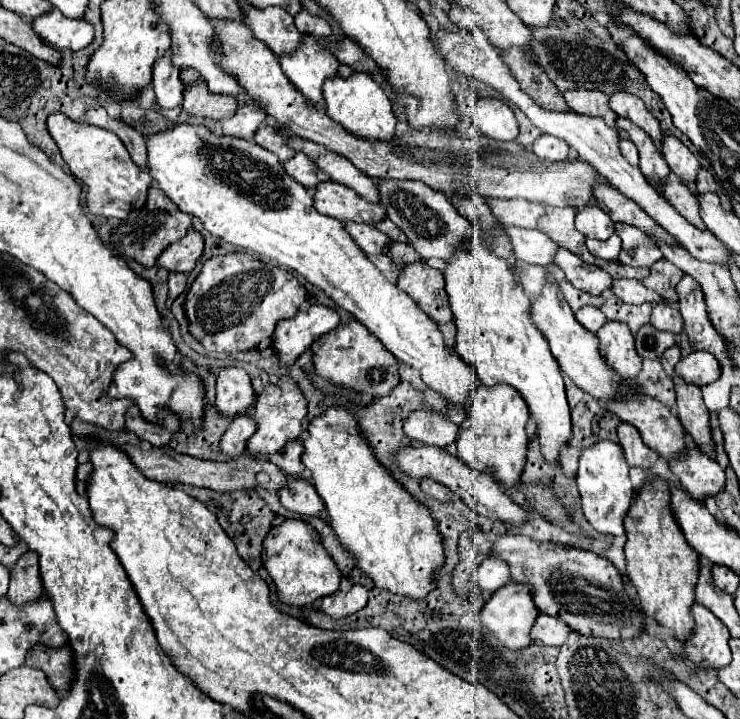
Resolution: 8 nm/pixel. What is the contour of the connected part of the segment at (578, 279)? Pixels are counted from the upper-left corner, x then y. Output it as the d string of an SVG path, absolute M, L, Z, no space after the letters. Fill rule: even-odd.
M558 248L556 264L564 270L566 280L572 286L588 292L590 296L600 296L600 294L612 290L612 276L606 270L600 270L598 266L586 264L576 254L572 254L564 248Z

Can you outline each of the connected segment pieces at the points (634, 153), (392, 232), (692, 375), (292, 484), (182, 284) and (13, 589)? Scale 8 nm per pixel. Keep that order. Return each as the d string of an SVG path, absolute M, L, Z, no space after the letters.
M626 138L620 140L620 152L632 166L638 166L638 150L630 140L626 140Z
M386 218L386 220L382 220L382 222L378 222L378 224L376 224L376 228L378 228L378 230L382 230L384 234L388 234L388 236L390 236L390 240L396 240L396 242L404 242L404 244L408 244L408 238L404 236L404 232L402 232L394 222L390 222L388 218Z
M692 352L678 362L676 374L680 374L688 384L704 386L704 384L712 384L712 380L718 380L720 364L714 354Z
M288 476L288 486L284 486L278 496L284 508L300 516L324 516L324 502L308 478Z
M172 272L172 274L168 276L168 288L170 288L170 292L168 292L166 304L172 306L172 302L174 302L174 300L184 292L184 288L186 288L186 276Z
M26 552L18 558L16 566L10 572L10 586L8 586L8 598L14 604L24 604L38 600L44 594L42 578L40 578L40 564L36 554Z

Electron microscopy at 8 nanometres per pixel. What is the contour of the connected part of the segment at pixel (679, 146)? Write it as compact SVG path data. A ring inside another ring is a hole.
M664 132L662 136L662 154L670 166L670 170L686 184L686 186L694 186L696 182L696 174L702 168L698 158L672 134Z

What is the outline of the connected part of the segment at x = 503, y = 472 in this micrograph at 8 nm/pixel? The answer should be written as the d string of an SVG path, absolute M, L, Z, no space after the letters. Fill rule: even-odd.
M478 384L468 406L470 414L466 418L466 432L456 440L458 458L474 470L494 470L500 488L510 490L520 480L526 464L528 404L508 384L496 384L492 388Z

